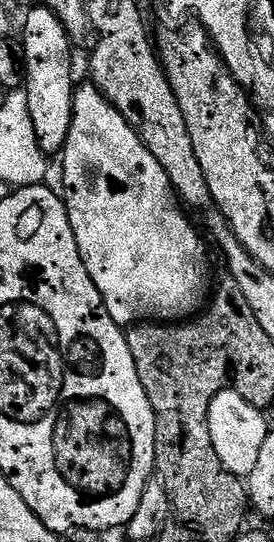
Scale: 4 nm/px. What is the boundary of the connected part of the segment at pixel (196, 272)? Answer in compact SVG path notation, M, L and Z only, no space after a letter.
M79 82L74 88L72 125L66 138L66 146L60 152L60 160L62 159L62 183L66 186L64 202L66 204L66 212L68 213L68 221L72 225L72 233L76 237L76 245L80 249L80 257L84 261L84 265L96 285L96 289L100 289L102 299L106 302L106 308L112 317L112 321L116 321L118 327L129 329L147 321L161 321L163 324L170 325L175 321L189 320L203 310L204 304L207 302L208 296L212 291L210 263L206 260L206 247L202 244L202 239L198 236L197 229L190 224L189 217L191 218L191 216L180 206L180 200L174 194L174 186L170 184L168 173L164 173L160 161L156 161L156 157L152 157L152 153L144 145L142 138L138 136L136 128L128 121L124 121L122 114L98 92L93 82L85 82Z

